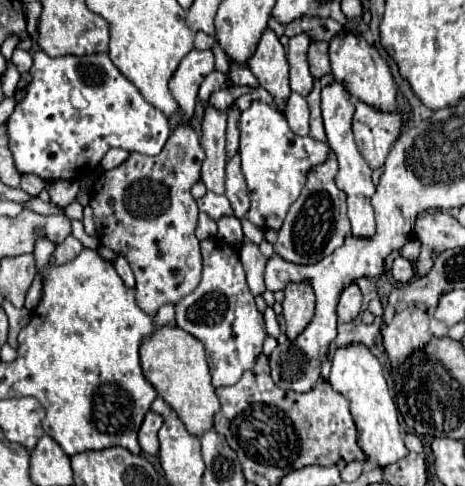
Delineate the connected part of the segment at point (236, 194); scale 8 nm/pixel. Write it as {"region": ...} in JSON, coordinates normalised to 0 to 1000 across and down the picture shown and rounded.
{"region":[[[514,313],[492,329],[488,337],[488,395],[484,403],[492,407],[505,444],[523,449],[535,432],[535,403],[531,403],[531,383],[527,383],[527,362],[518,358],[518,325]]]}

